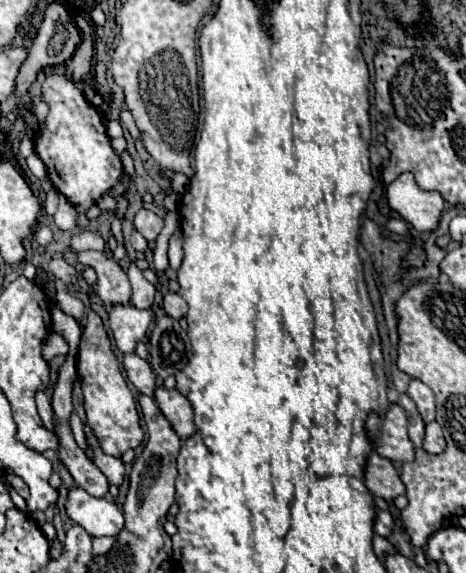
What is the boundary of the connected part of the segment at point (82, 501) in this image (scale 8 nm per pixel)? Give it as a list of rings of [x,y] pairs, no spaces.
[[[72,489],[66,501],[68,517],[82,525],[92,537],[116,537],[124,527],[124,515],[117,504],[102,497],[90,497],[84,489]]]

